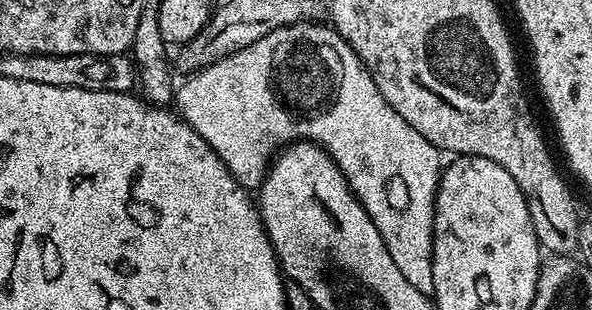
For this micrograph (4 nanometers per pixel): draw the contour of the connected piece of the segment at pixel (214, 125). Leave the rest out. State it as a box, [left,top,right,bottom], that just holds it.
[176,19,444,294]

